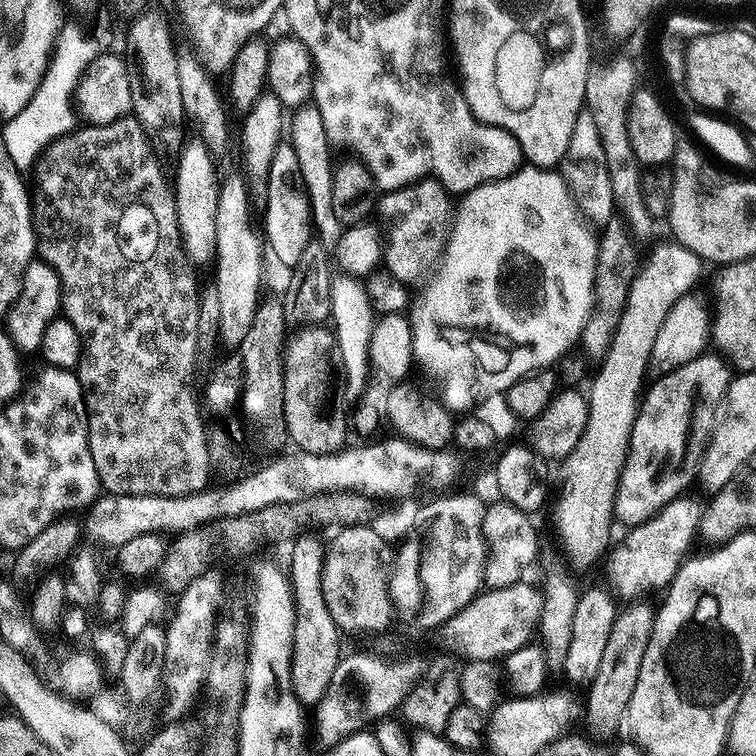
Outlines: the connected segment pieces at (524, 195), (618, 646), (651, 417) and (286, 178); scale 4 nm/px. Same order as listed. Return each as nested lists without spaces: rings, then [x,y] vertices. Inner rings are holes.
[[[521,166],[506,178],[486,182],[459,197],[454,208],[452,227],[448,233],[448,243],[444,245],[443,253],[430,279],[423,285],[425,288],[420,296],[420,304],[413,303],[410,308],[415,363],[421,364],[434,379],[440,380],[440,388],[444,391],[442,399],[453,413],[467,413],[471,409],[468,407],[471,406],[472,400],[484,400],[495,392],[507,393],[508,387],[521,380],[523,376],[529,376],[531,372],[538,372],[541,368],[555,365],[561,356],[565,356],[567,352],[577,347],[582,330],[592,313],[592,306],[596,302],[594,274],[598,236],[591,230],[593,231],[589,221],[580,215],[580,209],[576,207],[576,200],[568,189],[568,183],[556,170]]]
[[[644,602],[625,603],[617,611],[614,618],[614,627],[610,629],[610,638],[606,641],[606,651],[602,654],[602,663],[598,666],[598,674],[587,687],[588,708],[586,704],[586,716],[588,712],[589,728],[587,731],[593,737],[604,738],[600,736],[612,736],[615,734],[616,727],[619,724],[621,727],[622,721],[625,719],[628,703],[634,694],[634,682],[638,682],[638,670],[642,670],[642,658],[646,654],[646,646],[650,642],[650,634],[654,630],[654,618],[656,617],[656,608],[653,605],[640,603]]]
[[[705,354],[686,362],[686,366],[678,366],[678,370],[657,375],[656,381],[647,385],[640,406],[634,418],[634,430],[630,434],[630,446],[626,454],[626,462],[620,471],[620,481],[616,491],[615,519],[624,526],[635,526],[646,522],[658,510],[662,510],[672,500],[678,499],[689,491],[688,483],[697,479],[700,463],[708,443],[712,440],[712,432],[718,423],[718,413],[728,395],[728,384],[734,372],[723,355]]]
[[[282,146],[274,154],[274,162],[268,170],[266,183],[268,185],[264,188],[264,228],[262,224],[262,240],[266,245],[270,256],[273,256],[280,264],[285,264],[285,269],[291,270],[298,258],[301,258],[304,253],[309,251],[308,246],[308,232],[310,236],[310,213],[308,210],[308,201],[301,189],[292,180],[294,176],[294,157],[291,147]]]

